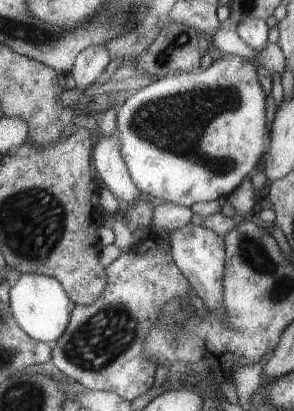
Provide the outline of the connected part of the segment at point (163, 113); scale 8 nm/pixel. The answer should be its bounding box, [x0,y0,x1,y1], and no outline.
[116,53,272,207]

